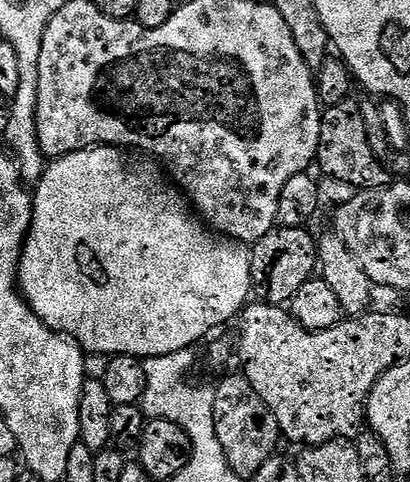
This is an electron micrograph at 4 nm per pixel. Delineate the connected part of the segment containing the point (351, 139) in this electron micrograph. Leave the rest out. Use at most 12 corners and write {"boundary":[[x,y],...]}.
{"boundary":[[359,101],[321,113],[316,162],[357,191],[390,182]]}

